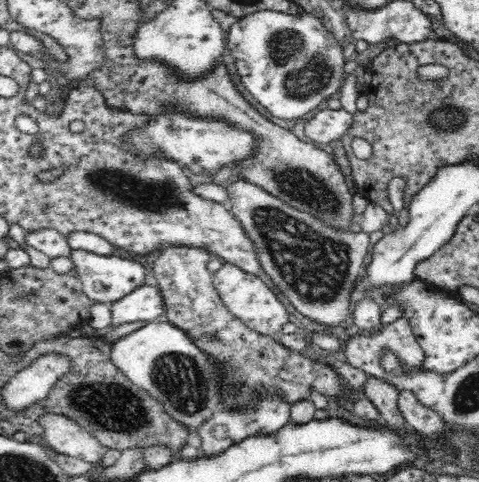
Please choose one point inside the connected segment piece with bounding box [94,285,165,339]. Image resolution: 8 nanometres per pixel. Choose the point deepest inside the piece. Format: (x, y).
(145, 303)

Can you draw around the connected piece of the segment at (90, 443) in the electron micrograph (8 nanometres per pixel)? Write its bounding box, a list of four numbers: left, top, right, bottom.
[37,411,105,462]

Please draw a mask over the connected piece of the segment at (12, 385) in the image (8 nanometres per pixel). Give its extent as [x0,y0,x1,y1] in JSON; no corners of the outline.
[2,353,74,412]

